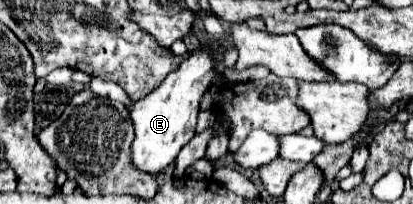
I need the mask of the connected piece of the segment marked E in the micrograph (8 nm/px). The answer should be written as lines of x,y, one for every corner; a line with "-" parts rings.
200,47
190,51
190,55
178,65
178,69
168,73
168,77
160,83
160,87
156,87
150,95
146,95
136,103
130,103
130,97
116,83
98,77
90,81
90,89
96,95
110,97
124,105
130,105
130,117
136,129
136,139
132,143
134,167
148,173
160,173
166,169
166,165
170,165
176,159
180,149
194,137
200,101
204,93
210,89
212,81
218,77
216,65
220,63
220,57
222,57
220,49
212,49
212,47

